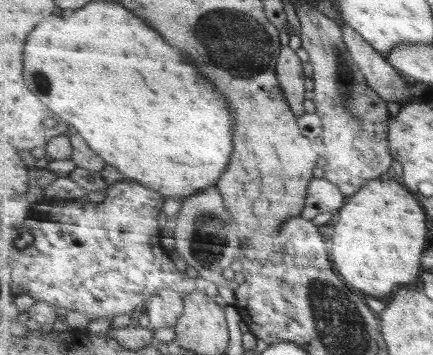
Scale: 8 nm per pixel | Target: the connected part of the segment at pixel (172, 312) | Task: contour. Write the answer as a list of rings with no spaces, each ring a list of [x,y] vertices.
[[[162,289],[148,302],[146,310],[150,315],[152,330],[164,326],[176,326],[185,311],[185,298],[179,292]]]

